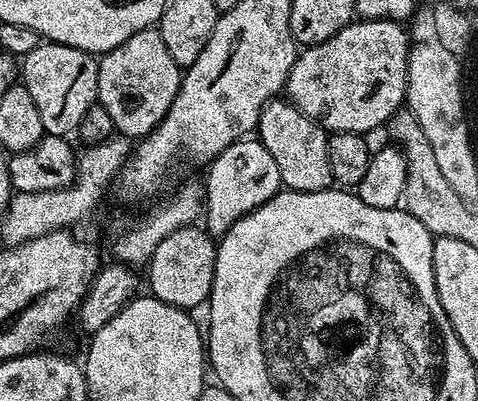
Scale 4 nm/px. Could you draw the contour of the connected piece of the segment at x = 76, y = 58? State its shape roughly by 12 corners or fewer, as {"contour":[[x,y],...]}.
{"contour":[[40,41],[21,85],[44,134],[71,136],[99,97],[96,55]]}

